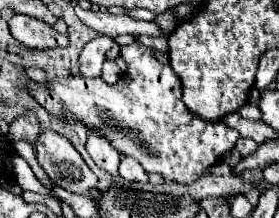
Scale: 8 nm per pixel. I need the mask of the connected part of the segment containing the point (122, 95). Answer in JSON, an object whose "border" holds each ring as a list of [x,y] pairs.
{"border":[[[139,43],[127,45],[121,49],[125,63],[129,65],[127,75],[123,75],[115,85],[107,85],[103,79],[87,79],[81,75],[67,75],[67,77],[53,77],[49,81],[23,81],[23,87],[29,91],[29,95],[47,109],[53,117],[59,121],[73,119],[81,121],[87,131],[101,133],[101,137],[109,139],[109,143],[119,151],[119,155],[133,157],[141,163],[141,167],[147,173],[157,173],[165,181],[175,183],[193,183],[201,175],[207,173],[207,169],[213,163],[219,163],[227,151],[231,151],[239,139],[239,133],[231,127],[227,127],[221,119],[217,121],[203,121],[187,111],[185,103],[181,101],[181,81],[173,73],[169,65],[161,65],[153,55],[149,47],[143,47]]]}

